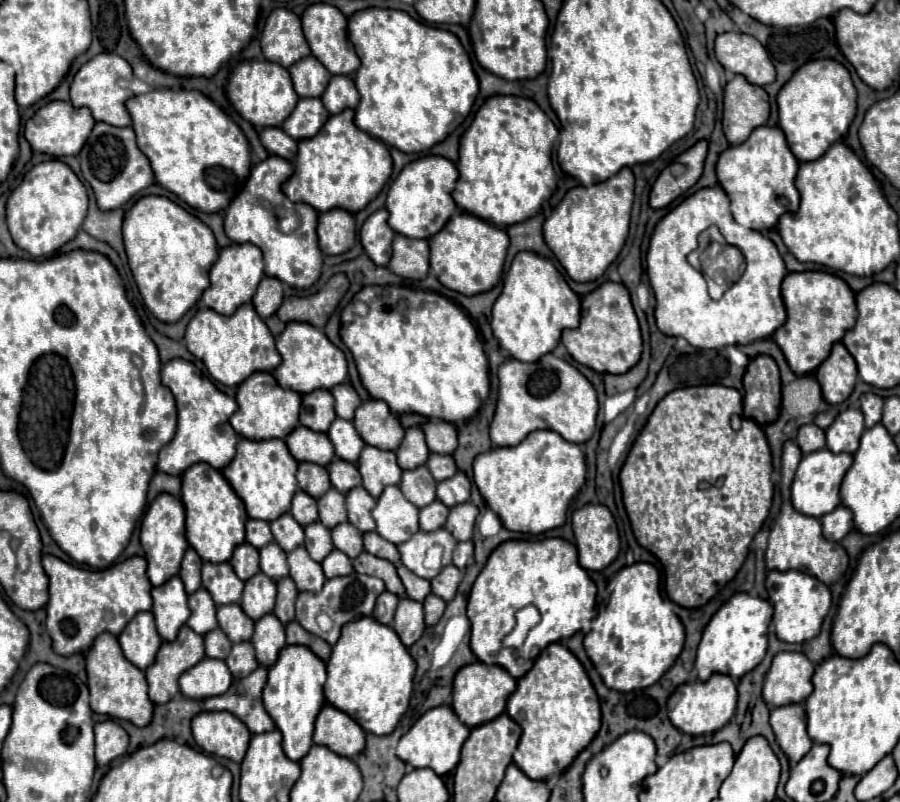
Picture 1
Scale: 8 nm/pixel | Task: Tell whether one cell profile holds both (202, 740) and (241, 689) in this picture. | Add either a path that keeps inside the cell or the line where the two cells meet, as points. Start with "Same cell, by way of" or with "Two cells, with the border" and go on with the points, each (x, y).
Two cells, with the border (204, 710), (208, 712), (231, 712), (234, 716), (237, 716), (248, 727), (248, 730), (251, 732), (251, 735)

